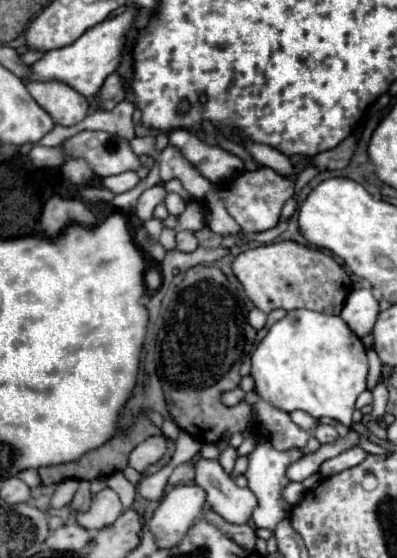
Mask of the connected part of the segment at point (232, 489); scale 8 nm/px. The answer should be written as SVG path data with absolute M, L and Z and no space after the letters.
M201 458L195 464L195 484L207 492L205 504L231 524L247 524L257 498L249 488L239 488L217 460Z

